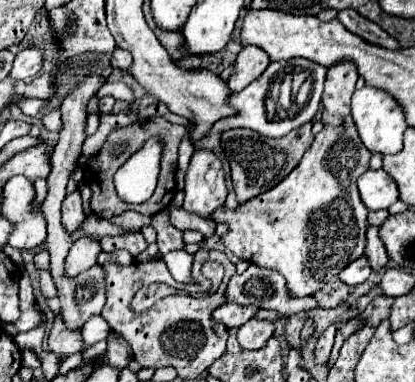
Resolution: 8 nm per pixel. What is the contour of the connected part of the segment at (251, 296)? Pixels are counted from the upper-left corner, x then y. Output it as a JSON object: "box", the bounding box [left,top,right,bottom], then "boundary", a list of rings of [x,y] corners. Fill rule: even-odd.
{"box":[225,265,317,317],"boundary":[[[249,265],[245,273],[233,275],[227,285],[225,299],[227,303],[275,309],[283,317],[317,307],[317,299],[313,295],[305,299],[291,299],[283,285],[283,277],[279,277],[279,273],[259,269],[259,265]]]}

